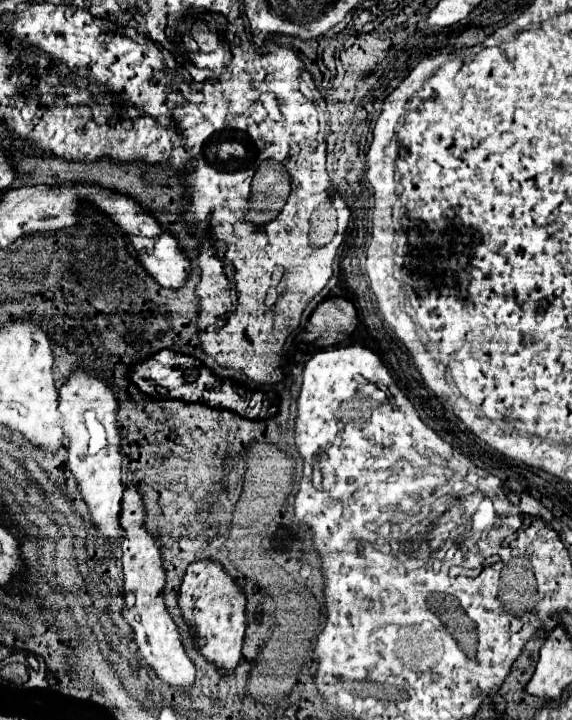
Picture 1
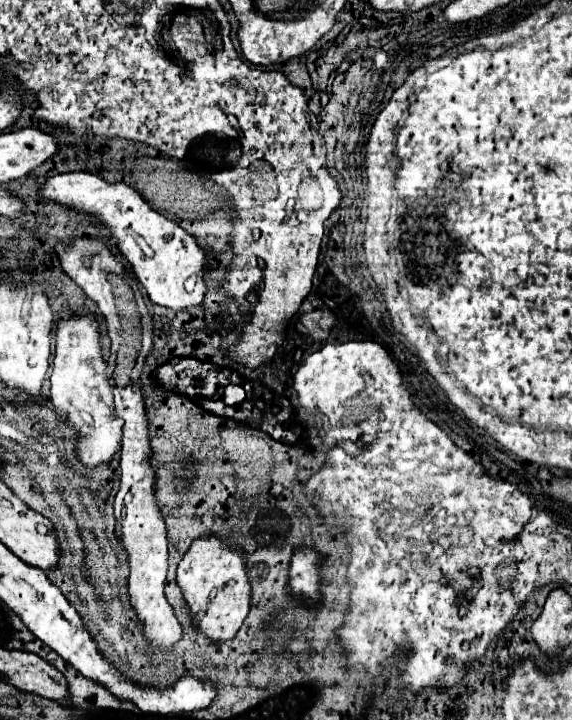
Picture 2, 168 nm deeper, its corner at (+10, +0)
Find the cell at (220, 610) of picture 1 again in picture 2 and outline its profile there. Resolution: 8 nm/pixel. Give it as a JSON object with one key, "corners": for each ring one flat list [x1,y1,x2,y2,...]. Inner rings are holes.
{"corners":[[218,537,196,539,178,565,178,585,202,635,218,645,236,637,250,611,250,583,240,549,224,545]]}

